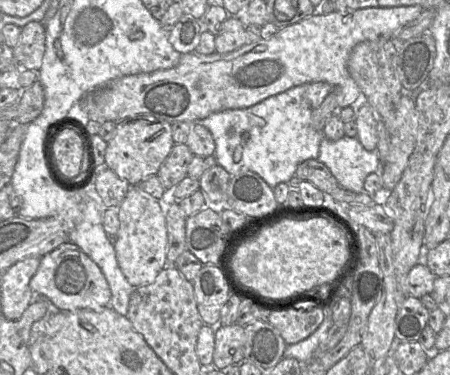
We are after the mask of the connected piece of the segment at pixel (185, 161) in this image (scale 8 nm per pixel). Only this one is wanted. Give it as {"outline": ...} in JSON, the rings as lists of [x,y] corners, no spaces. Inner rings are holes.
{"outline":[[[174,144],[157,174],[166,190],[174,187],[188,176],[188,166],[193,157],[194,154],[187,144]]]}

